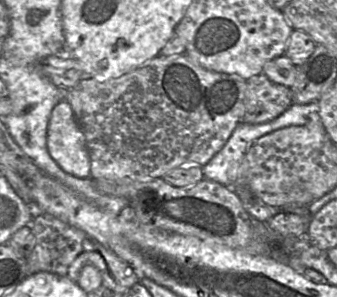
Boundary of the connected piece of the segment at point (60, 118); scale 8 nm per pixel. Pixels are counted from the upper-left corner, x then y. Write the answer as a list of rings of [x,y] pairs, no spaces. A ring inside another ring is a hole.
[[[68,102],[57,103],[47,127],[47,149],[54,161],[77,178],[90,177],[90,157],[85,136]]]

